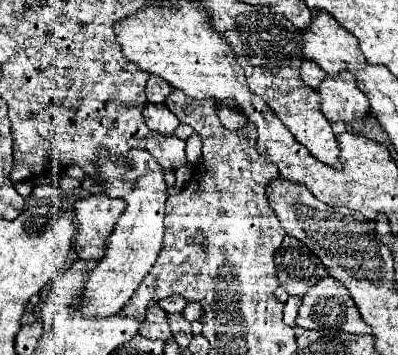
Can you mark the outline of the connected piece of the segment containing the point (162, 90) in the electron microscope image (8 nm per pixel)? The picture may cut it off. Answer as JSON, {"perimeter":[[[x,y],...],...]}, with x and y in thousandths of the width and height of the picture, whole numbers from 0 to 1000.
{"perimeter":[[[374,214],[374,231],[369,231],[369,282],[374,287],[415,287],[420,265],[430,259],[435,248],[399,214]]]}

